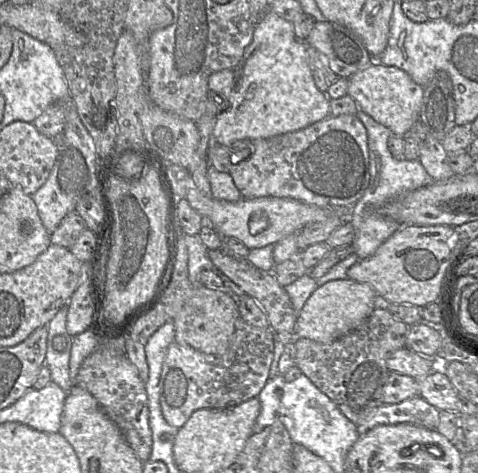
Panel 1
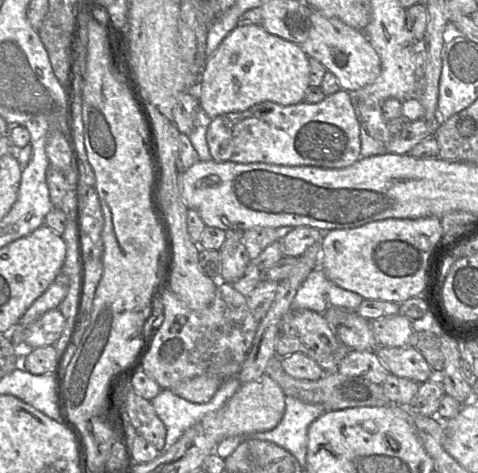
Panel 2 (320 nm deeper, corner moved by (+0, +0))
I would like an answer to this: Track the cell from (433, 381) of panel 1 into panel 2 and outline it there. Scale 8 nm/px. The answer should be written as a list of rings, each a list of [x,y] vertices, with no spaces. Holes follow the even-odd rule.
[[[414,345],[405,347],[378,346],[374,351],[389,372],[397,377],[423,384],[430,379],[433,373],[423,355]]]

